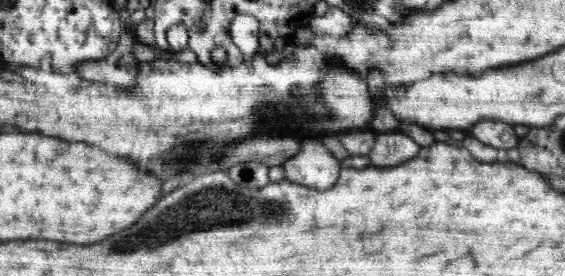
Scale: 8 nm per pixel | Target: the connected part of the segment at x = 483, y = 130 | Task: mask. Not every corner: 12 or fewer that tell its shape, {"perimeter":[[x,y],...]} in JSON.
{"perimeter":[[501,120],[478,122],[470,132],[492,148],[514,148],[514,126]]}

